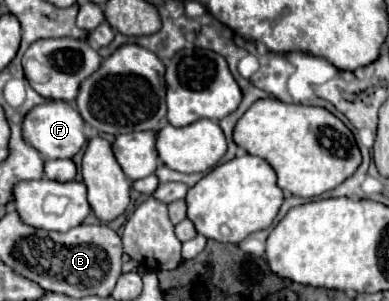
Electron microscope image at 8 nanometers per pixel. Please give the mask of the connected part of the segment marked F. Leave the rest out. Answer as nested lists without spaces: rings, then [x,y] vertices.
[[[51,100],[41,106],[35,106],[23,122],[23,138],[29,142],[33,148],[37,148],[45,160],[49,158],[73,158],[81,146],[87,142],[85,136],[85,122],[81,114],[71,108],[67,102],[61,100]]]

